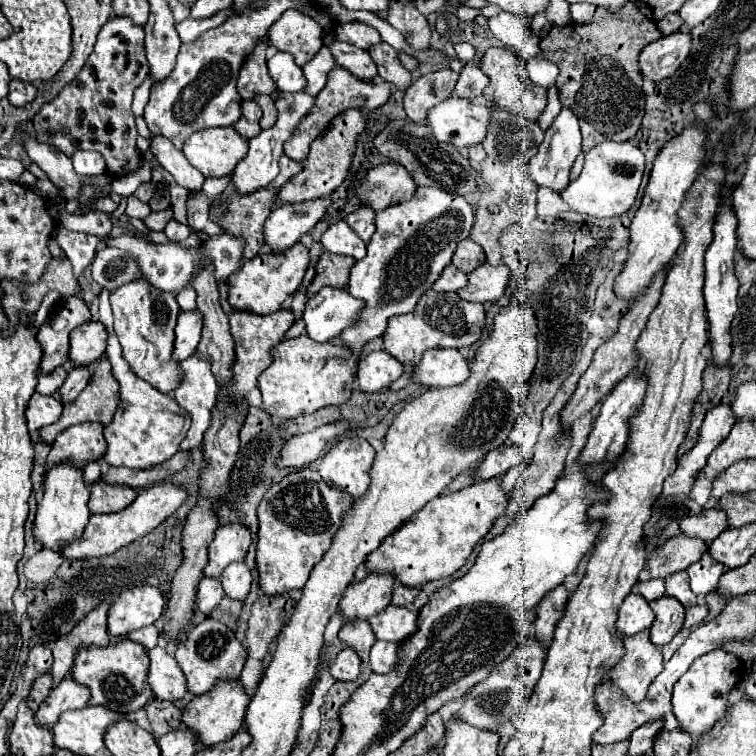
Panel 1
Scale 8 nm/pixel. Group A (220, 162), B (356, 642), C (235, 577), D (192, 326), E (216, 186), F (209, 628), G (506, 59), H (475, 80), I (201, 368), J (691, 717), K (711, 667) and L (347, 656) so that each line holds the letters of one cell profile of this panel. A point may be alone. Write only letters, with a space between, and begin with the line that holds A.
A
B
C
D
E
F
G
H
I
J K
L

